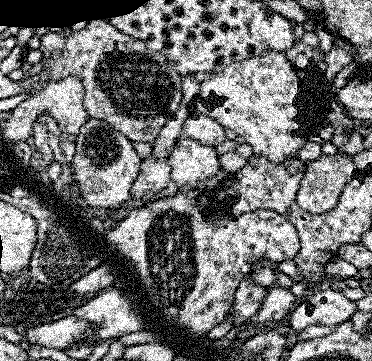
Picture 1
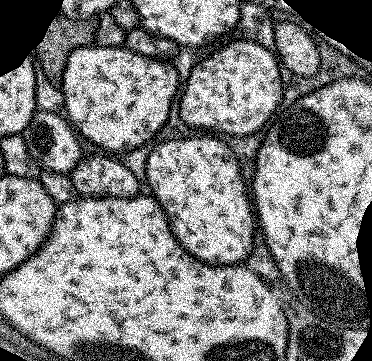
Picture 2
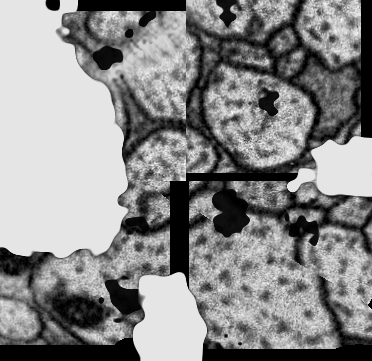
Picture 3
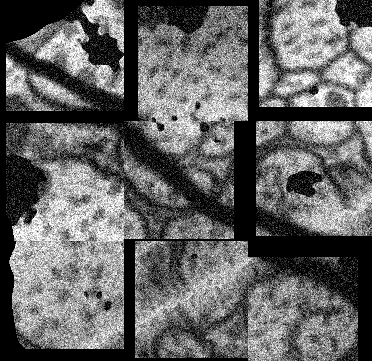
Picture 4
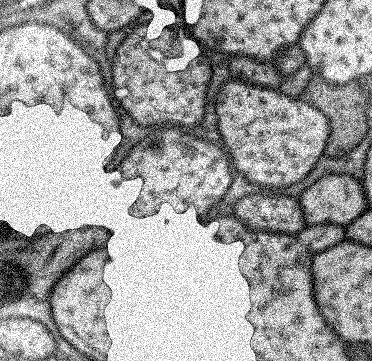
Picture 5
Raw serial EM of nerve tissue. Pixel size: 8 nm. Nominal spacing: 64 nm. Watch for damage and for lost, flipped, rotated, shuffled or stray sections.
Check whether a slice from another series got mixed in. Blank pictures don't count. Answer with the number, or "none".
1

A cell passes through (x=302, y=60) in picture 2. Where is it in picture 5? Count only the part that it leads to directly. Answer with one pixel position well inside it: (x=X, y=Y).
(x=114, y=6)

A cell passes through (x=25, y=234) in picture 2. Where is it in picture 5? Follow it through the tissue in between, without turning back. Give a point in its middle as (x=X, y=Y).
(x=356, y=295)

